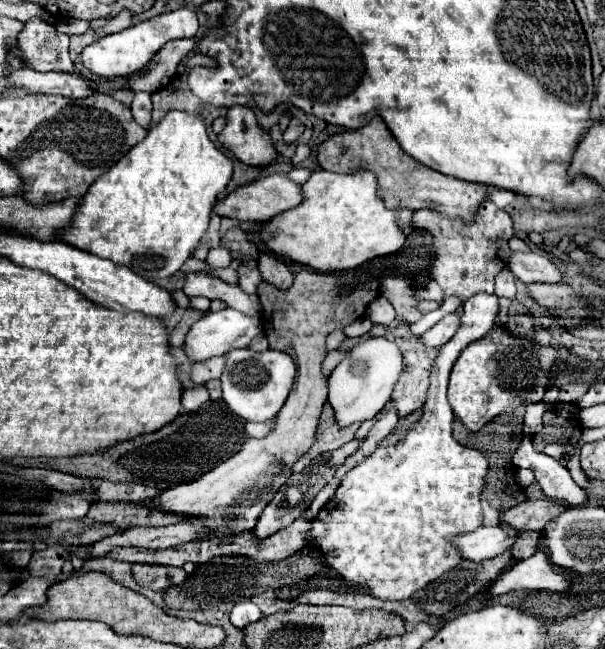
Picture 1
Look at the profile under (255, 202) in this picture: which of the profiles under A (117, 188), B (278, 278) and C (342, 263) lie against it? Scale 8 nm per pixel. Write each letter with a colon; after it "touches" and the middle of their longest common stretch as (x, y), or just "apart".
A: touches (213, 205)
B: apart
C: touches (285, 210)

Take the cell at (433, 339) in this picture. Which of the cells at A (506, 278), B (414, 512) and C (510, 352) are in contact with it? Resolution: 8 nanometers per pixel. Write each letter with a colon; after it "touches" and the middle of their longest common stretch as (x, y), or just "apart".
A: apart
B: touches (455, 332)
C: apart

